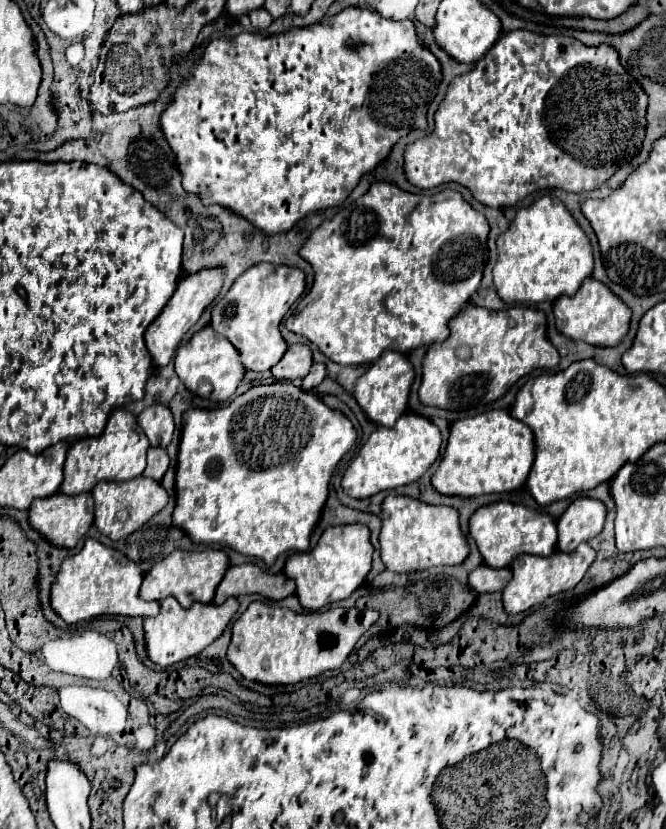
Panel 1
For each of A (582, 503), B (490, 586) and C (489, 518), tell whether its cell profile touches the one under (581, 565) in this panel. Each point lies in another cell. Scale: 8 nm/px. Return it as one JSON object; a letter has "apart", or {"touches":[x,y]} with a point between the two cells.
{"A":{"touches":[571,550]},"B":{"touches":[509,580]},"C":{"touches":[530,554]}}

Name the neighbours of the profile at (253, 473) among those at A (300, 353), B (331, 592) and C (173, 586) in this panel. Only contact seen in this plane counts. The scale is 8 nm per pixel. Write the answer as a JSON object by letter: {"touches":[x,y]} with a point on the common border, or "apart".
{"A":{"touches":[282,379]},"B":{"touches":[300,551]},"C":{"touches":[216,545]}}

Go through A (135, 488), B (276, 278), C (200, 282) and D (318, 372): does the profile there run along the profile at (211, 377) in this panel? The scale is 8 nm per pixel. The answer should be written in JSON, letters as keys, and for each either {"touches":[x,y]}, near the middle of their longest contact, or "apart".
{"A":"apart","B":{"touches":[231,343]},"C":{"touches":[176,351]},"D":"apart"}

